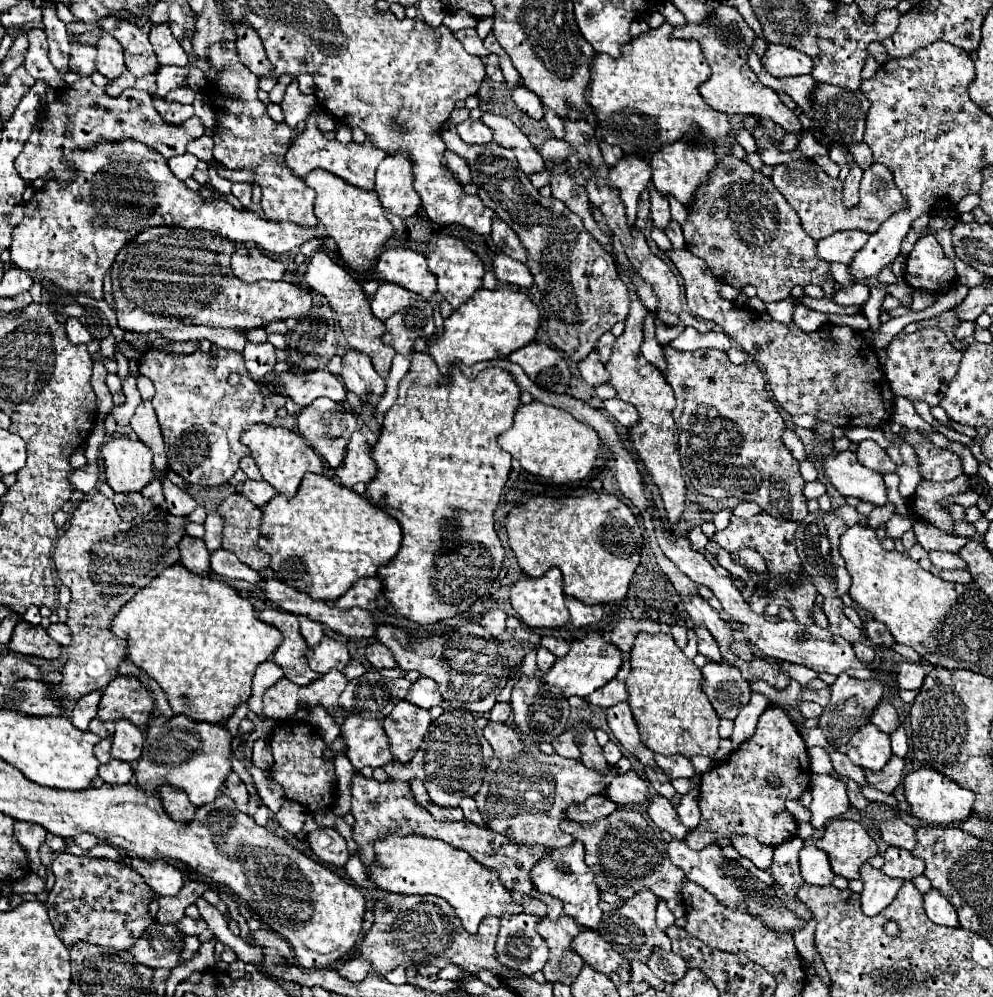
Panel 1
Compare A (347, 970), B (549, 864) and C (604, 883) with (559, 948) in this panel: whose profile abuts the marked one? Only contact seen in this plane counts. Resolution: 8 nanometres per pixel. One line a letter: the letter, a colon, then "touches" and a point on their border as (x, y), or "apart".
A: apart
B: touches (574, 920)
C: apart

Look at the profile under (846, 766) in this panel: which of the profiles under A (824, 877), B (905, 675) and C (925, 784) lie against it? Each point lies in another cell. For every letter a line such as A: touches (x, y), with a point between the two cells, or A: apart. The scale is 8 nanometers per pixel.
A: apart
B: apart
C: apart

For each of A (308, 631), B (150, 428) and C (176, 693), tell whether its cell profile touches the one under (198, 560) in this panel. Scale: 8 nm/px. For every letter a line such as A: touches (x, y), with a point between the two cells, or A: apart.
A: apart
B: apart
C: touches (191, 570)

